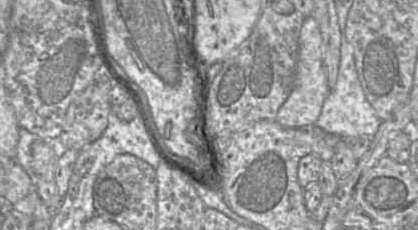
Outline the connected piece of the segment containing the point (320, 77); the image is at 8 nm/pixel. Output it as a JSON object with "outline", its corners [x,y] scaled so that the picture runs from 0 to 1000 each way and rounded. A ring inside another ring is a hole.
{"outline":[[[746,70],[727,83],[713,187],[713,261],[701,383],[660,504],[660,526],[684,557],[751,543],[789,396],[770,274],[770,157],[756,87]]]}

